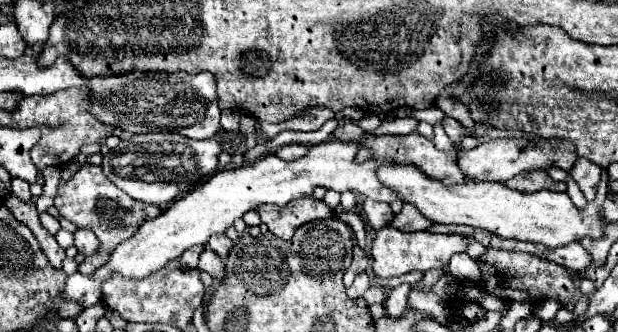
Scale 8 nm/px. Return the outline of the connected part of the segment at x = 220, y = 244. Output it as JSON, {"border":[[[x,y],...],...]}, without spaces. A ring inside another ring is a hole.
{"border":[[[217,235],[217,237],[211,237],[207,241],[207,247],[213,249],[221,259],[225,259],[227,253],[229,253],[229,249],[231,249],[231,239],[227,235]]]}

